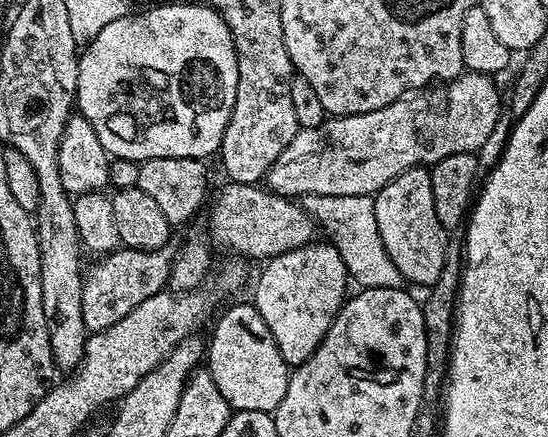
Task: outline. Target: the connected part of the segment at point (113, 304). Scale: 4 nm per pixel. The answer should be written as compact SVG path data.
M121 247L109 253L92 270L83 274L82 319L89 334L100 333L106 327L114 327L118 319L126 319L138 303L150 299L150 295L165 292L173 258L167 248L129 249Z

